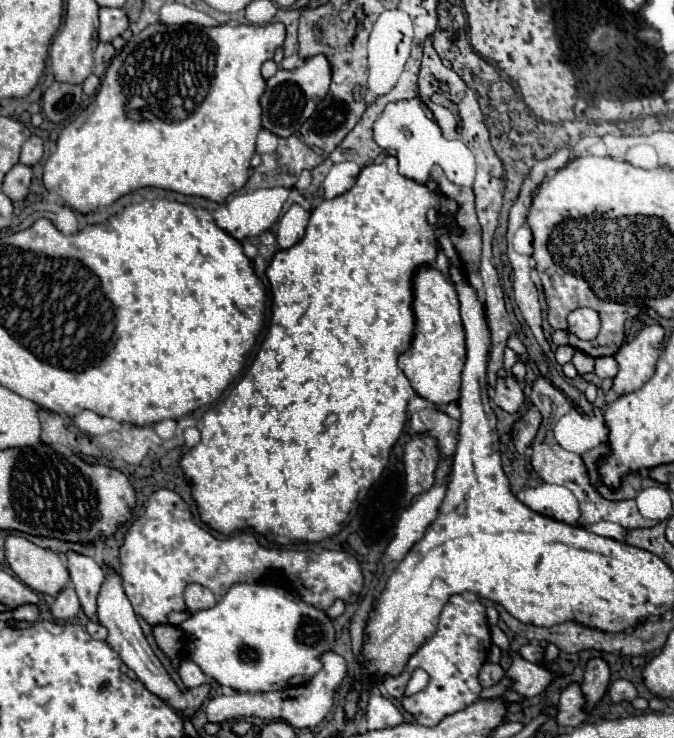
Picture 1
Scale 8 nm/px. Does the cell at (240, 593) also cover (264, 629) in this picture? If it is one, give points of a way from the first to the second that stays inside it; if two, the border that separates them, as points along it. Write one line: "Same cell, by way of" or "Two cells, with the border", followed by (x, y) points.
Same cell, by way of (258, 610)

